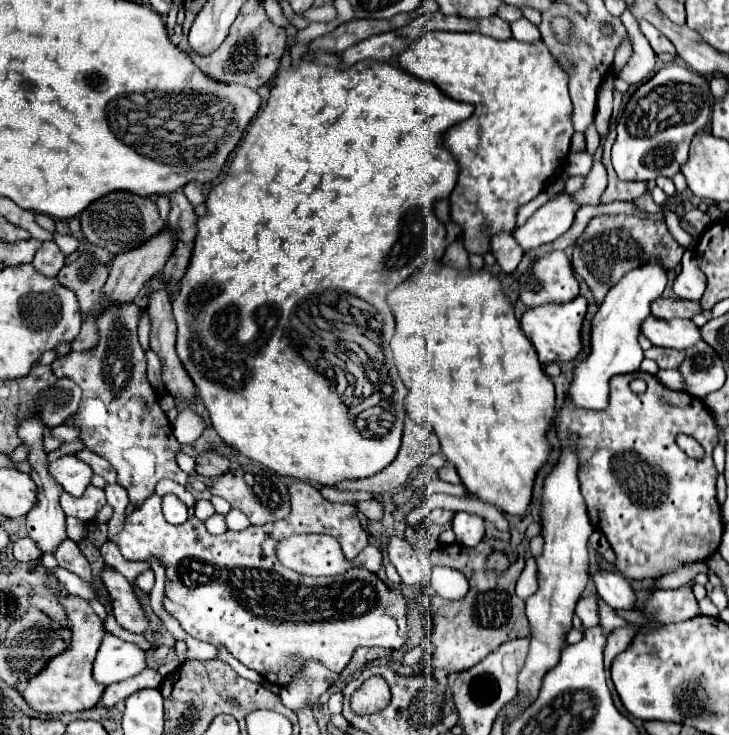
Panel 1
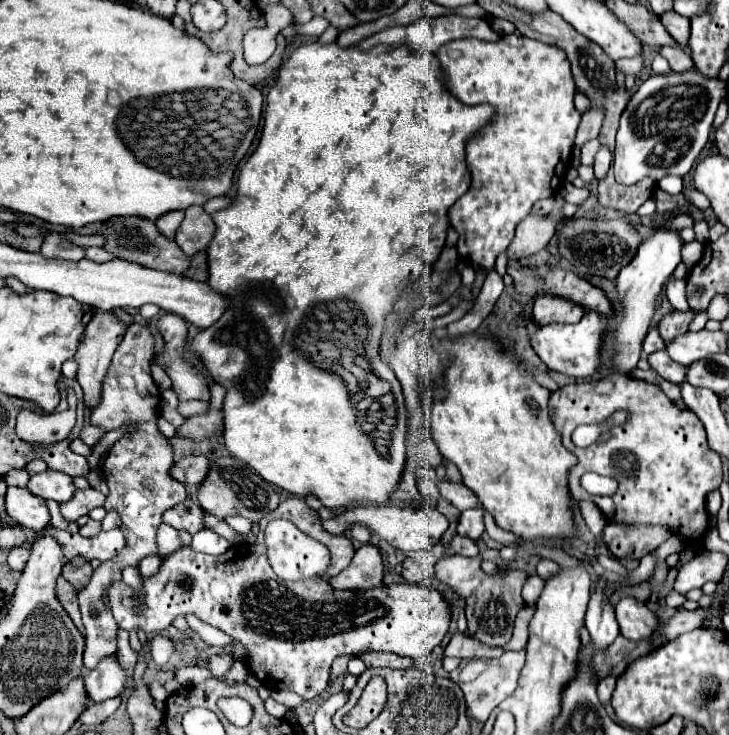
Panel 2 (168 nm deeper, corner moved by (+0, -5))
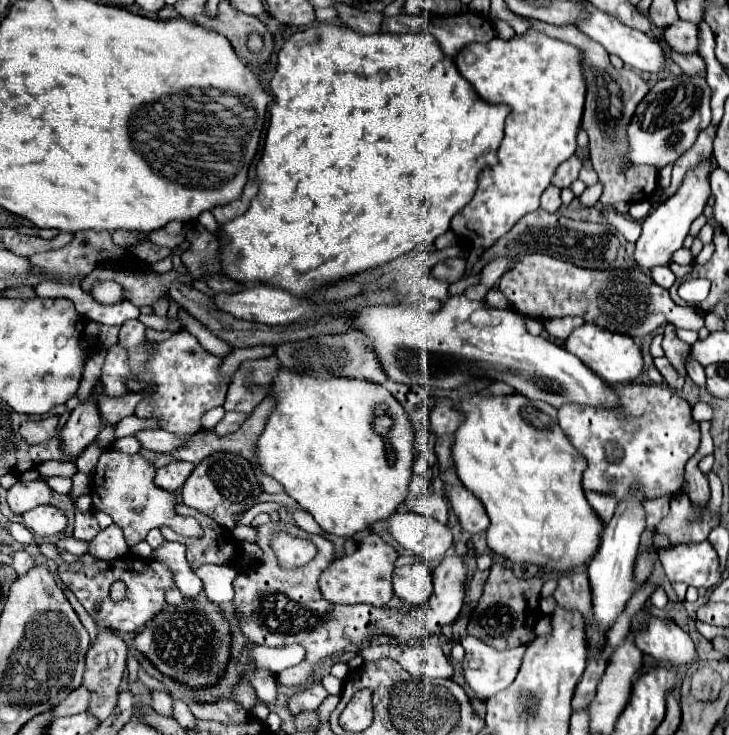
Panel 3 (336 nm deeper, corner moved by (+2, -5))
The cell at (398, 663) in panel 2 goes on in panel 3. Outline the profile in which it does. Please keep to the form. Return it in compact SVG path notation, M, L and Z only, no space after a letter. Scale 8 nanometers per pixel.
M418 642L418 644L368 644L362 648L362 658L366 662L378 658L392 658L396 660L406 672L414 676L428 676L428 678L452 678L454 666L450 658L442 652L440 646Z

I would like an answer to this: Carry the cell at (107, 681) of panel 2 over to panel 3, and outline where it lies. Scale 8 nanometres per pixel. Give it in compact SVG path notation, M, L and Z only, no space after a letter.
M80 686L78 690L70 692L70 696L64 698L64 702L58 702L52 708L52 716L74 716L84 712L88 706L88 698L90 698L90 692L84 686Z

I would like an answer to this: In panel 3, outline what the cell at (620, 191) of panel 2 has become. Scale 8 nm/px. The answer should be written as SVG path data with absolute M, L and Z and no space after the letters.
M534 22L536 30L546 32L548 36L562 38L562 42L574 44L584 52L584 74L586 74L586 106L582 116L582 128L590 138L590 160L594 170L604 184L604 192L600 196L600 204L614 206L616 202L642 202L650 200L652 194L658 190L658 168L654 166L622 166L622 154L628 150L626 140L626 126L634 116L638 102L648 94L650 86L636 74L634 70L616 70L610 64L606 50L594 42L590 36L582 34L576 26L552 26L546 22Z

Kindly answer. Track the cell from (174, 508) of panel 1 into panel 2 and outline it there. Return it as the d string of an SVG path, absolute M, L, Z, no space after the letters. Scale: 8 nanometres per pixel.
M162 524L158 528L158 548L160 548L160 556L164 554L172 554L180 548L180 538L178 538L178 532L172 530L172 526L168 524Z

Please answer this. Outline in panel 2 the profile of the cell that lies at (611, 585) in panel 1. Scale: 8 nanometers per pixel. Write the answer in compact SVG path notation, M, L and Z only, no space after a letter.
M624 596L616 604L616 620L620 624L620 632L630 640L644 640L654 634L658 628L658 618L654 612L650 612L644 602Z

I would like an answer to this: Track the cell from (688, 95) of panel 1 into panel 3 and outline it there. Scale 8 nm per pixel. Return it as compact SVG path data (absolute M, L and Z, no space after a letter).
M672 76L656 82L638 104L638 110L628 126L628 162L652 164L656 168L676 162L696 142L698 132L710 124L710 116L710 88L704 78Z

